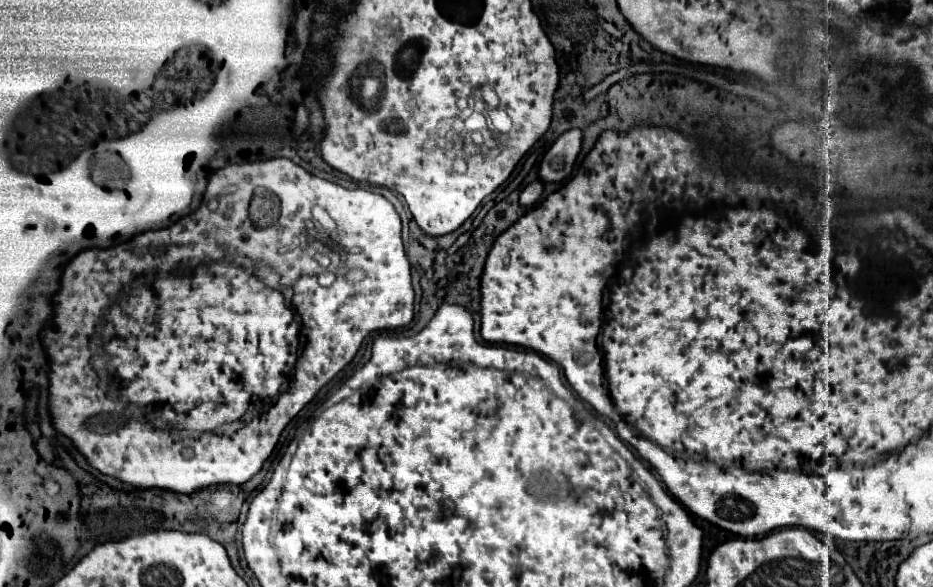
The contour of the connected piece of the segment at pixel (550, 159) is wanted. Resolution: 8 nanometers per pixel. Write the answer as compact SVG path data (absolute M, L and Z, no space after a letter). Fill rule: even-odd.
M570 129L560 135L552 147L544 153L538 165L538 181L542 183L558 183L566 179L574 167L574 161L580 153L582 145L582 131Z

